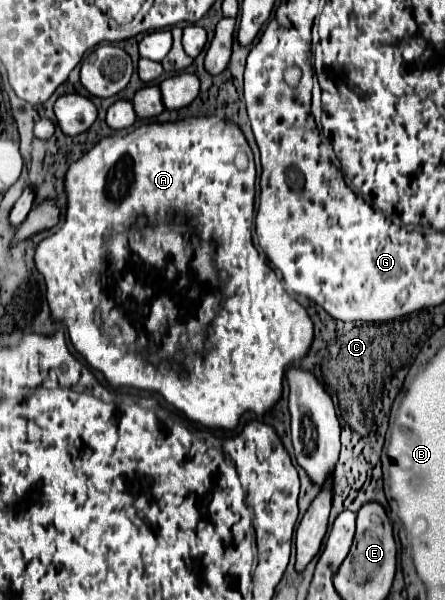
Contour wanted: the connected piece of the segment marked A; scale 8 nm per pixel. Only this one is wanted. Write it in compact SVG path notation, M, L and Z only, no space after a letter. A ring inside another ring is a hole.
M200 117L190 121L176 123L152 123L140 125L130 133L116 133L112 137L96 143L86 155L82 155L76 163L70 165L64 185L68 191L68 209L62 227L40 241L36 249L36 267L46 279L48 289L48 305L52 317L64 321L68 327L68 335L76 347L76 351L94 367L102 369L106 379L114 385L132 385L138 389L158 391L164 395L168 403L176 409L184 411L184 415L192 421L200 421L206 427L234 429L244 411L254 411L256 415L266 413L282 395L282 379L286 367L298 363L310 349L314 337L314 325L306 313L306 309L294 301L282 287L276 273L268 267L266 259L258 253L252 243L252 225L254 225L254 183L256 183L256 167L250 153L250 147L238 129L238 125L228 123L220 117ZM246 153L248 167L236 167L236 155ZM154 221L162 221L152 227ZM112 233L118 233L122 239L112 239ZM212 327L210 347L204 349L204 341L208 339L208 329Z

